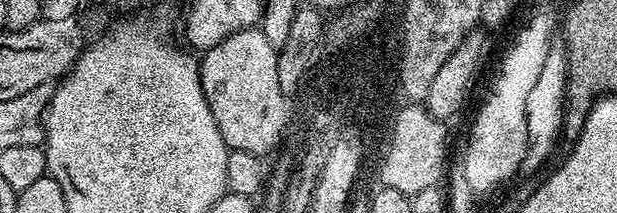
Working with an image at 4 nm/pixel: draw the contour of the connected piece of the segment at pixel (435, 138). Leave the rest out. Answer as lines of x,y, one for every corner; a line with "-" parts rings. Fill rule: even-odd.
407,105
397,115
397,120
392,120
391,131
393,127
393,136
389,139
389,152
385,155
385,164
381,167
380,182
391,189
399,189
399,193
407,196
419,194
428,187
437,187
440,184
441,174
446,174
445,167
445,131
440,127
442,125
421,105

